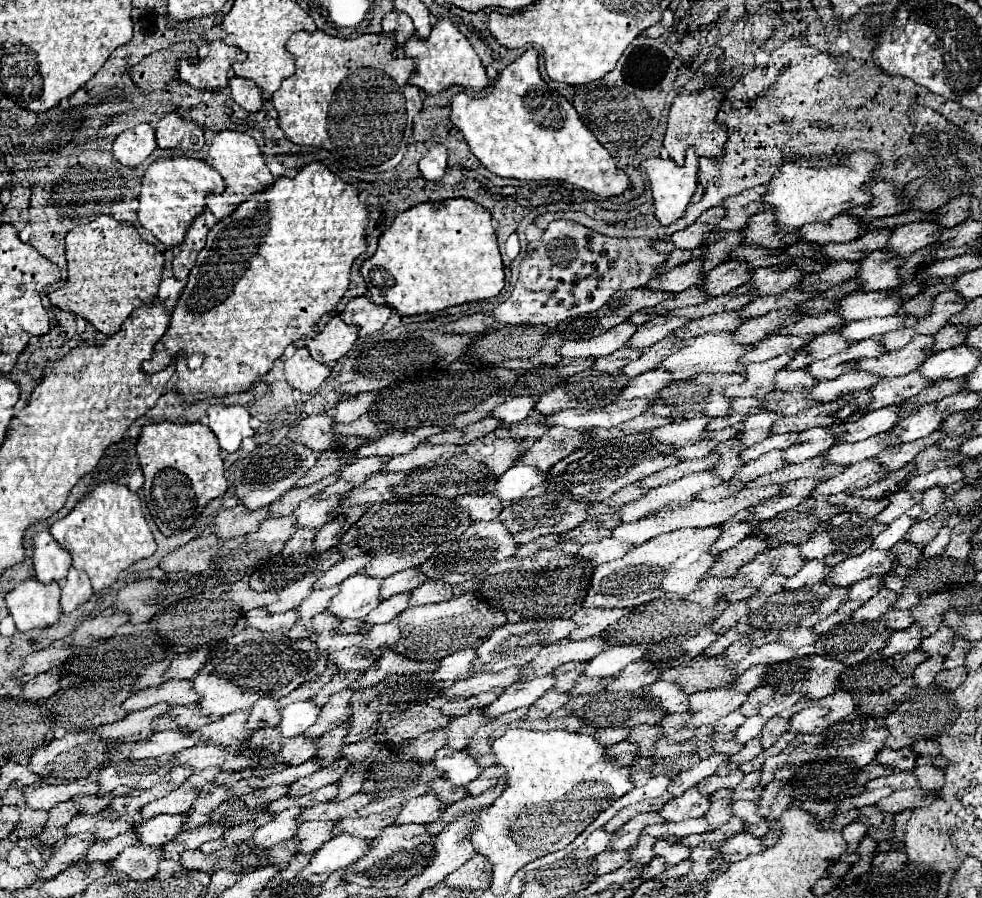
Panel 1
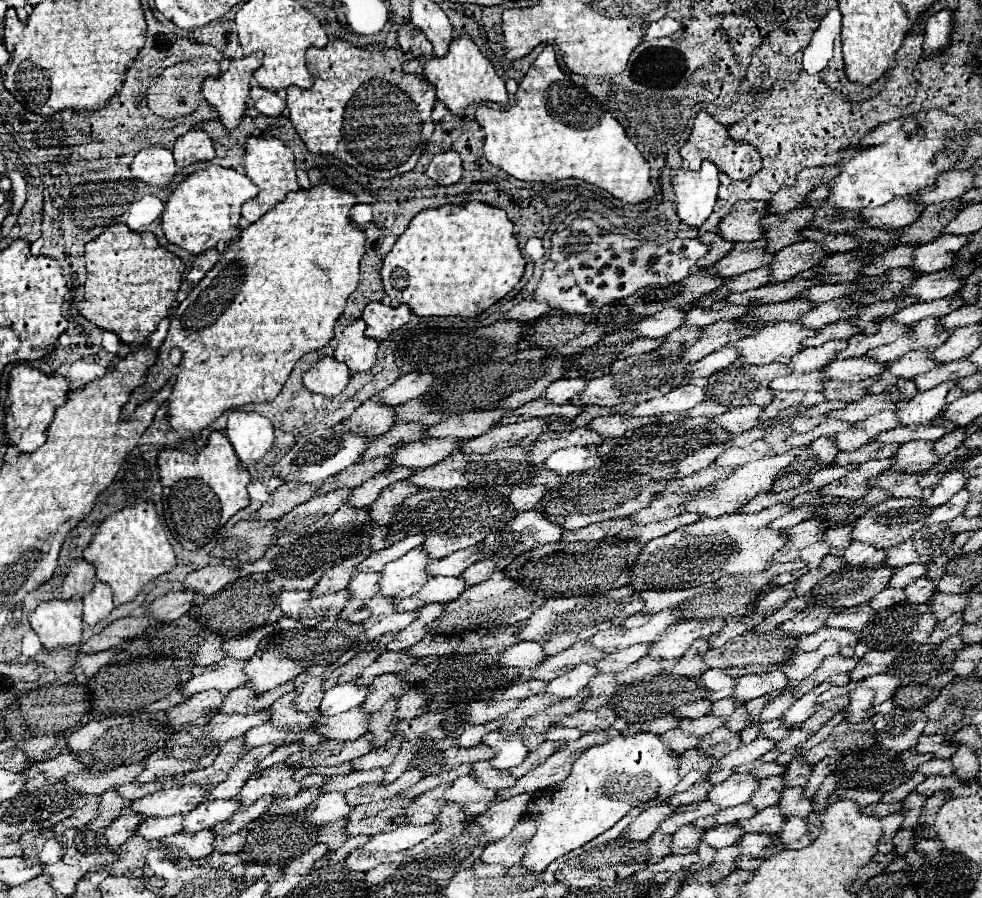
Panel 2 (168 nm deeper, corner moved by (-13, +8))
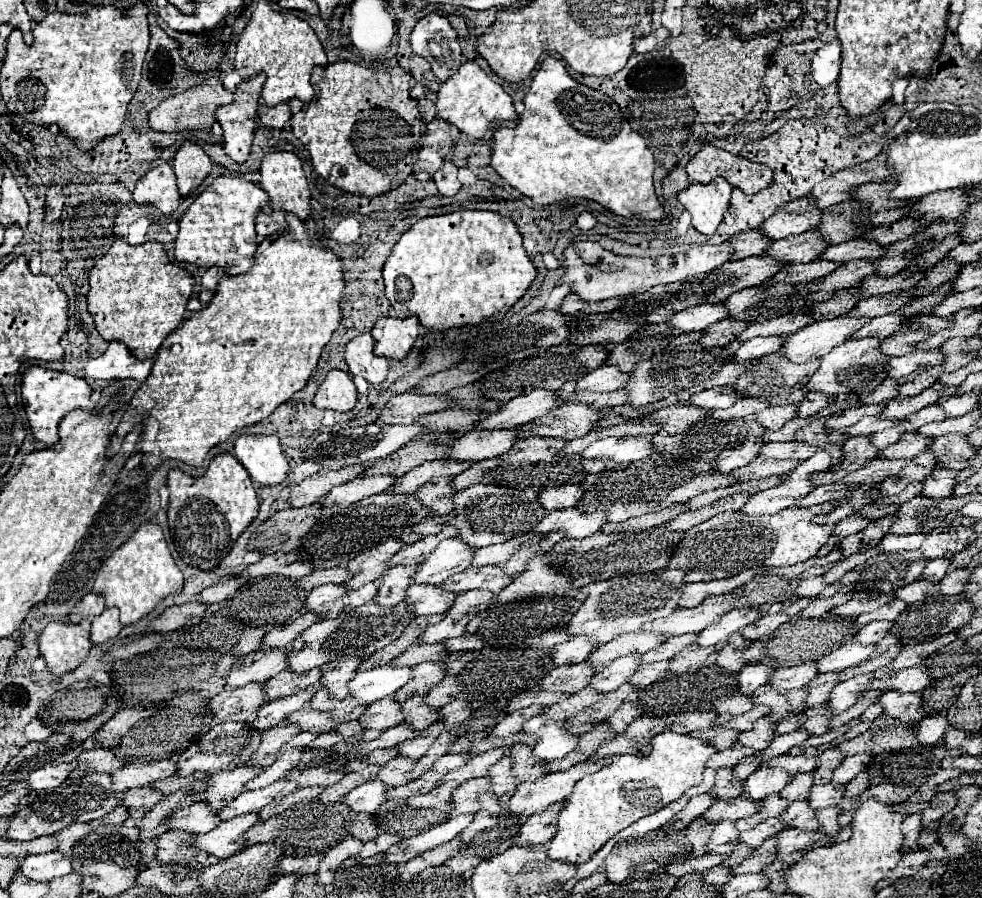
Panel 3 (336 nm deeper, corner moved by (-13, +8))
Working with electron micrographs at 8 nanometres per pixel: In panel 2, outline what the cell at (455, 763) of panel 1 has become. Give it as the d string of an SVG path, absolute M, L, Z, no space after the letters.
M494 731L482 739L482 745L486 745L490 751L494 751L490 765L498 771L506 771L514 765L520 765L522 759L530 753L530 749L526 749L526 745L522 743L518 733Z

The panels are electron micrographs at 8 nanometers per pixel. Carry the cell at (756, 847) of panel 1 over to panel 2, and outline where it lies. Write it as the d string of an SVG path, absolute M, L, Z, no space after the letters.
M790 817L784 827L772 835L772 843L774 845L782 845L782 847L792 847L792 841L800 839L804 833L808 831L808 825L806 825L806 819L802 817Z

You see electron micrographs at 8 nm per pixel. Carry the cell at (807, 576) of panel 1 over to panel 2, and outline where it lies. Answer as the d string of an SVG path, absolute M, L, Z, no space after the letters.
M854 541L842 555L842 561L846 565L874 565L878 563L878 553L880 549L874 549L872 545L866 545L866 543L860 543L860 541Z

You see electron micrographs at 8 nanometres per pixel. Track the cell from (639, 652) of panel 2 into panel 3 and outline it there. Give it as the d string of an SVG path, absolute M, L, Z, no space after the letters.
M680 635L680 637L672 637L668 639L664 645L648 651L642 655L642 659L646 663L654 663L654 661L662 661L662 659L672 659L674 655L678 655L684 647L692 645L696 641L696 635Z

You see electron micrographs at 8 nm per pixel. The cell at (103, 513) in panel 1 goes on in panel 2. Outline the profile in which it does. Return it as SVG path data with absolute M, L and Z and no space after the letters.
M148 501L134 503L114 515L108 515L92 535L90 545L84 549L84 559L94 565L96 577L110 585L114 605L132 601L144 583L170 571L176 565L172 545L158 521L156 507Z

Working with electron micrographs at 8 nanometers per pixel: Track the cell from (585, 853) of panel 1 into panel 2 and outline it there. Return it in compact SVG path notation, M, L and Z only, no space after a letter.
M656 805L656 807L648 807L642 811L642 815L638 815L628 827L626 827L626 835L628 839L636 839L636 841L646 841L658 827L660 821L664 821L670 813L674 811L674 807L670 805Z

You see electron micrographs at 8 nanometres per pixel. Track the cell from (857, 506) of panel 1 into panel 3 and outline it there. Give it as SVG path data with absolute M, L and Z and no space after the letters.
M938 467L938 471L934 471L934 475L926 477L924 495L928 495L928 497L950 497L950 495L954 495L956 475L958 475L958 471L954 471L954 469Z

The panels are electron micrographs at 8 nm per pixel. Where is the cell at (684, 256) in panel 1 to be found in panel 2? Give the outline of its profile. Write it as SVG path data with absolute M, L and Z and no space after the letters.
M718 239L718 241L714 241L712 245L710 245L710 251L696 263L700 269L702 267L710 267L712 263L716 263L718 259L722 259L728 251L732 249L732 243L728 243L728 241L724 241L724 239Z

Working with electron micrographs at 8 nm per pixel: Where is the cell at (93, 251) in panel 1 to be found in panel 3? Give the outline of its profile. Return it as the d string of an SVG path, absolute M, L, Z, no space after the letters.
M114 239L108 253L90 271L88 313L102 339L122 341L134 357L154 357L162 341L184 323L186 303L194 293L192 275L172 265L162 243L128 245L126 239Z

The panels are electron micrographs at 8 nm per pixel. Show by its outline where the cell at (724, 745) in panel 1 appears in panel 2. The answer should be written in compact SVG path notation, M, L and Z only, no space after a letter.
M770 721L770 723L760 723L760 737L772 739L772 741L780 741L788 735L790 727L786 727L780 721Z

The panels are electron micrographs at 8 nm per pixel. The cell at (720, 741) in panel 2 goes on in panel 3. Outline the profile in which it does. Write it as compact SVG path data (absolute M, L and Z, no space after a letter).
M762 717L752 731L740 733L740 741L738 741L738 743L762 751L762 749L766 749L766 747L770 745L770 741L778 735L778 733L774 731L774 727L776 727L776 721L772 721L770 717Z

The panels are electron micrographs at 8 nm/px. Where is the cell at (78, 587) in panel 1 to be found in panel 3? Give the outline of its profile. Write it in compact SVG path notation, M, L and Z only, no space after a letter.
M106 609L102 615L92 619L90 639L94 645L102 645L120 633L122 625L118 621L118 609Z

